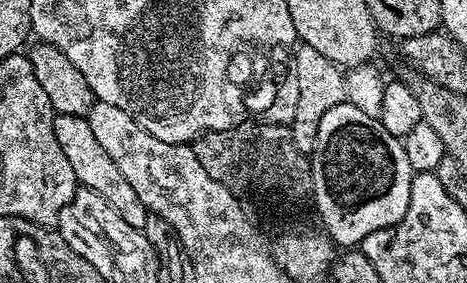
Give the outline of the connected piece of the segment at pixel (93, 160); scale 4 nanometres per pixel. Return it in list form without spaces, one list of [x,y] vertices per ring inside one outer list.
[[[74,114],[54,115],[54,138],[58,138],[58,146],[62,146],[62,154],[66,154],[66,159],[70,162],[70,167],[74,169],[77,185],[94,190],[130,222],[130,226],[143,229],[149,218],[149,210],[138,198],[138,193],[130,182],[126,182],[122,170],[118,170],[118,162],[102,150],[102,145],[98,143],[98,138],[94,138],[94,130],[90,130],[90,122],[83,116]]]

